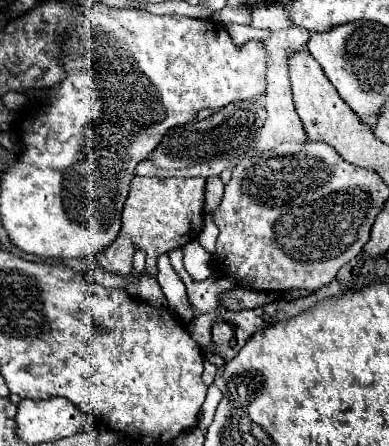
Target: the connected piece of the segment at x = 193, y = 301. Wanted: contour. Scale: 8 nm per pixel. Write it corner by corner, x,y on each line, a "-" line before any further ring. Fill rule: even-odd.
180,249
170,251
170,263
174,271
178,273
178,277
182,279
182,283
186,285
186,295
188,295
190,305
198,313
214,313
218,309
218,295
228,289
234,289
236,285
228,277
220,277
220,275
212,275
204,281
194,281
192,277
188,277
184,267
178,263
178,257
182,257

